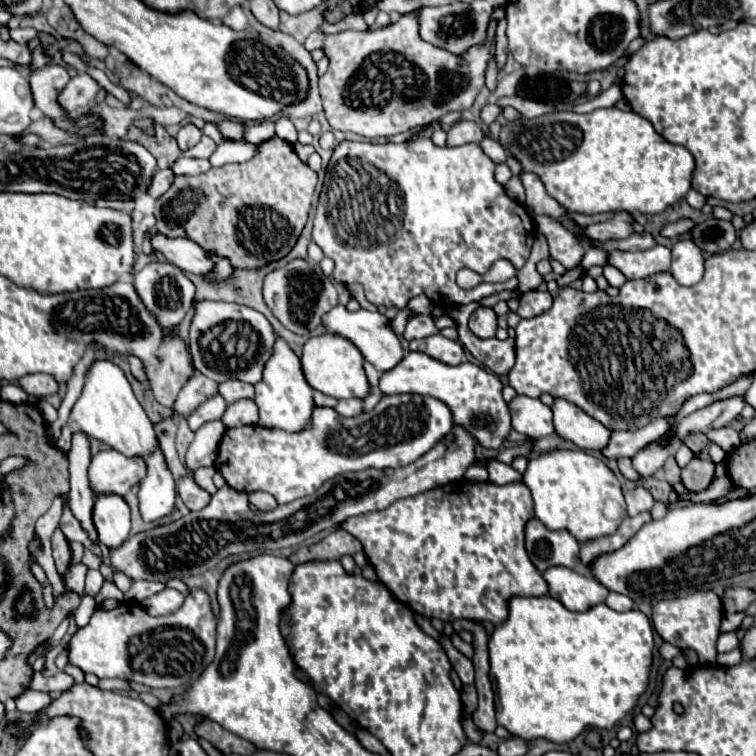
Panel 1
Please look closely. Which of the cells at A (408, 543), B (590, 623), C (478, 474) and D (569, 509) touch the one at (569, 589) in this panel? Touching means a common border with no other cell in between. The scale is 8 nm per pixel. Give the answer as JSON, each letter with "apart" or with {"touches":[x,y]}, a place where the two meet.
{"A":{"touches":[546,582]},"B":{"touches":[570,609]},"C":"apart","D":"apart"}

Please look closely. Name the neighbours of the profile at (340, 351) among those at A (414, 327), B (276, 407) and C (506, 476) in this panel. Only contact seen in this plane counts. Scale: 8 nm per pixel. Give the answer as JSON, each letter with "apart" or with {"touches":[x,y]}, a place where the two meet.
{"A":"apart","B":{"touches":[305,376]},"C":"apart"}

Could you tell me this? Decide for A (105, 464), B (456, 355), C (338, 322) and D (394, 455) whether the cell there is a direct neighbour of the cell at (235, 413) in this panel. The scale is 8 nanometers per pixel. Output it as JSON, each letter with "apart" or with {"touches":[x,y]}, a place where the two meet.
{"A":"apart","B":"apart","C":"apart","D":{"touches":[240,426]}}

